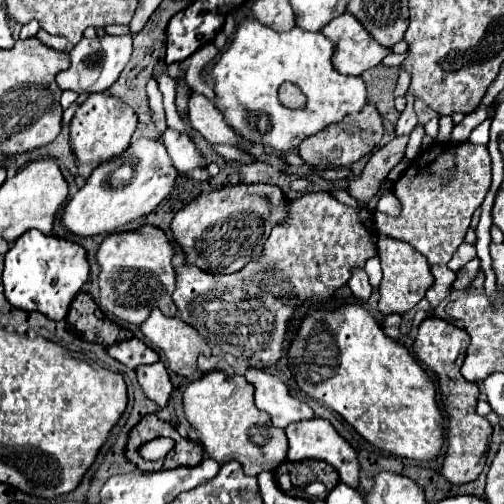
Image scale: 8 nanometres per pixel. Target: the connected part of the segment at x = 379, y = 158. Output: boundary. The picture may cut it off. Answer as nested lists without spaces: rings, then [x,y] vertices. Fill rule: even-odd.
[[[400,135],[400,137],[394,137],[390,143],[386,143],[384,147],[376,149],[370,155],[362,175],[350,183],[348,193],[358,201],[368,203],[370,197],[378,191],[380,183],[390,173],[390,169],[404,157],[406,143],[408,143],[408,135]]]

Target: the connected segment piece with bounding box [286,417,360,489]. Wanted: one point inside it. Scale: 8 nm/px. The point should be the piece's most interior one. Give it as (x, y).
(317, 439)

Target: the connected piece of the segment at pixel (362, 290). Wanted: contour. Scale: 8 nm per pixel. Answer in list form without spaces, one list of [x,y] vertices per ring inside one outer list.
[[[352,269],[352,277],[350,277],[348,285],[350,285],[354,297],[358,297],[362,301],[366,301],[370,297],[370,293],[372,293],[372,285],[370,285],[368,273],[364,269]]]

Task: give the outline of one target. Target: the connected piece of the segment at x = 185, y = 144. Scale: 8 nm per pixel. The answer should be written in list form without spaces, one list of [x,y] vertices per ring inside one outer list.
[[[168,127],[162,135],[162,141],[166,145],[170,159],[174,161],[174,167],[180,173],[192,173],[194,169],[206,167],[206,157],[200,153],[200,149],[196,147],[196,143],[190,135]]]

